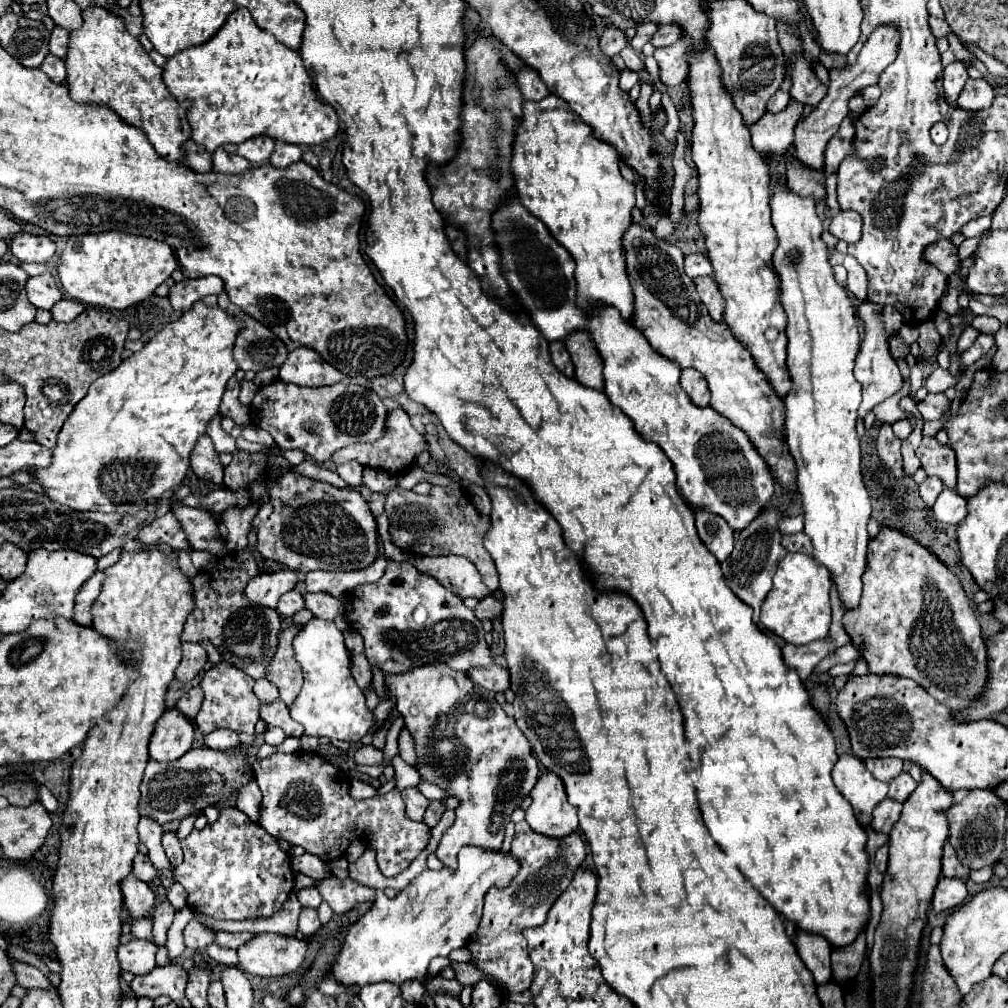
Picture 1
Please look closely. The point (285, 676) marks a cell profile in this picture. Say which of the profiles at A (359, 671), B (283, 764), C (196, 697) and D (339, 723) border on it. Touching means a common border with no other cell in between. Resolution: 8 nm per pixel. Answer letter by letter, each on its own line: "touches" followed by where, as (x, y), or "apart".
A: apart
B: apart
C: apart
D: touches (298, 664)

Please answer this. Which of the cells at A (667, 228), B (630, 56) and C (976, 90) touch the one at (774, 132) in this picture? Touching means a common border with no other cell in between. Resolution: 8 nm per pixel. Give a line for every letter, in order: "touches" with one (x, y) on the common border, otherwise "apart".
A: apart
B: apart
C: apart

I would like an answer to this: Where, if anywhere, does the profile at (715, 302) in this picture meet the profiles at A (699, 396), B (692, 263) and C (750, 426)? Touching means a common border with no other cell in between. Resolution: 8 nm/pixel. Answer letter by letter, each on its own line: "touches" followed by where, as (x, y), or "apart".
A: apart
B: touches (703, 275)
C: touches (704, 304)

